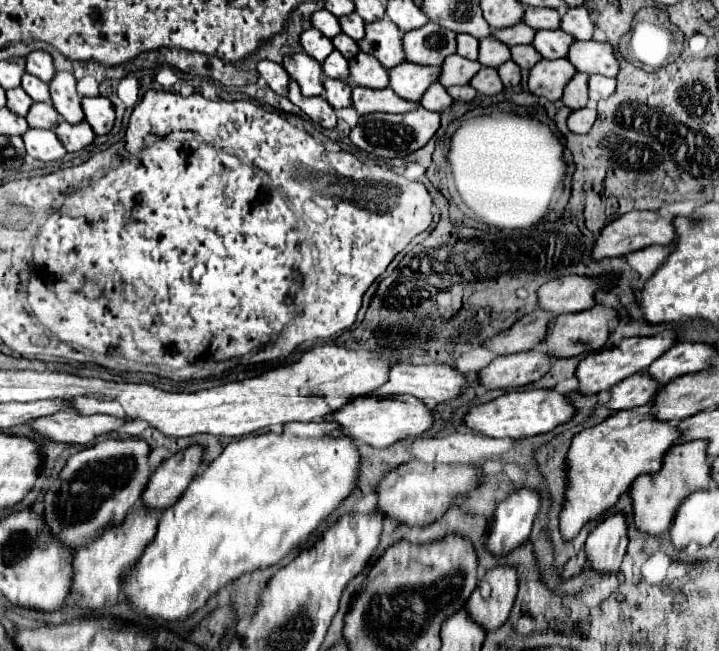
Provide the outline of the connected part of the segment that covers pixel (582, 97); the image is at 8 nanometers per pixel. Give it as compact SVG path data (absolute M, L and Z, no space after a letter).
M576 73L572 77L572 81L566 85L566 91L564 91L562 101L572 111L582 109L588 103L588 79L590 79L588 73Z

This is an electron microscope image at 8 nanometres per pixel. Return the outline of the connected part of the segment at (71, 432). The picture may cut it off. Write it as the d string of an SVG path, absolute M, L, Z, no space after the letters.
M60 411L32 423L40 437L60 443L88 445L96 437L120 429L132 419L118 419L114 415L80 415L74 411Z

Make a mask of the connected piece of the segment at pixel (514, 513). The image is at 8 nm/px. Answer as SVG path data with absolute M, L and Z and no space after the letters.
M514 489L496 507L490 523L486 547L494 555L504 555L528 541L534 519L542 507L542 497L536 489Z

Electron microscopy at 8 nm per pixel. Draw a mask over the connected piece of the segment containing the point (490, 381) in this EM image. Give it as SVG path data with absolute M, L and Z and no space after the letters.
M536 349L512 355L500 355L480 371L480 379L486 387L492 389L524 387L542 379L542 375L546 375L552 369L556 359L558 357Z

